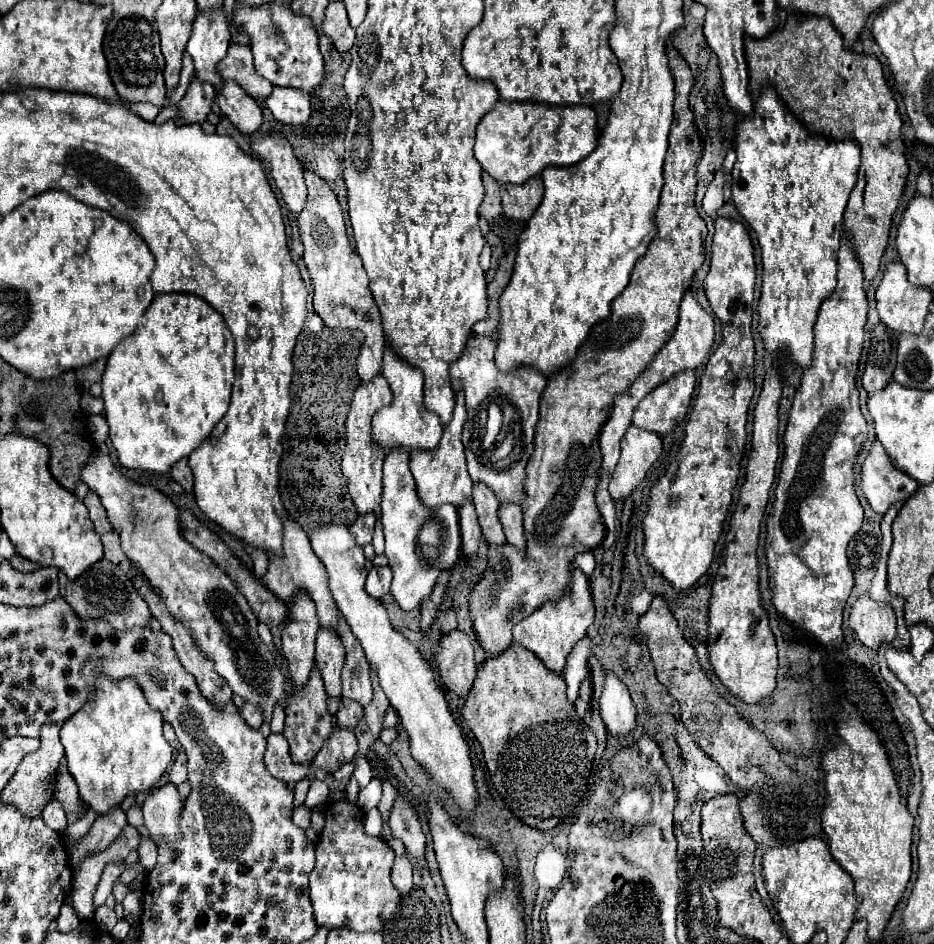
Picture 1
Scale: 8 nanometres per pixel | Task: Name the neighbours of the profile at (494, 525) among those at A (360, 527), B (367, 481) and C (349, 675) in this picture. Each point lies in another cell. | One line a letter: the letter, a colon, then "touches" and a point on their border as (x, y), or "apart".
A: apart
B: apart
C: apart

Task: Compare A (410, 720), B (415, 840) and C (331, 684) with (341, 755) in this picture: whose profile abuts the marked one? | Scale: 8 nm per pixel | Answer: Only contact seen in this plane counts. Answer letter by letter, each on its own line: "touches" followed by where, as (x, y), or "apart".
A: apart
B: apart
C: apart

